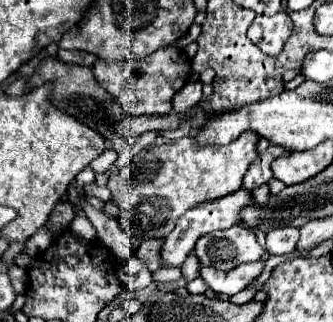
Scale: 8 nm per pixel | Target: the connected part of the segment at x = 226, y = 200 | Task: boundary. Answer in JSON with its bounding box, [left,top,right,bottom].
[162,187,256,265]

